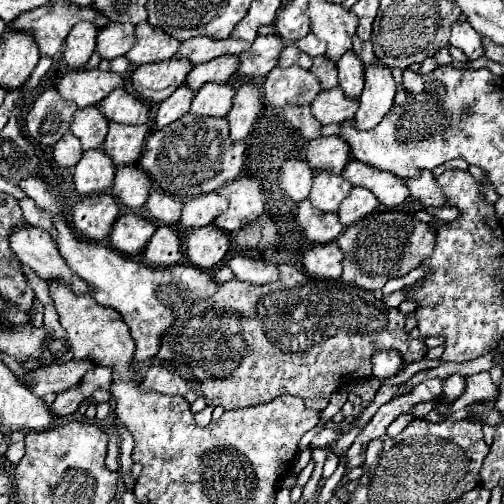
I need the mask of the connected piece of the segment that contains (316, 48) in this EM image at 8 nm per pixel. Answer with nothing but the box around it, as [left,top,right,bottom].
[294,34,326,58]

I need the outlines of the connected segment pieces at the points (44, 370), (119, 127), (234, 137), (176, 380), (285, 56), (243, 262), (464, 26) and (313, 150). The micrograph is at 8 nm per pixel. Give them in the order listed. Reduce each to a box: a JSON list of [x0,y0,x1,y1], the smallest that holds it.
[[18,360,94,396],[102,122,150,166],[226,84,262,142],[142,364,190,396],[278,44,302,68],[228,256,278,284],[450,22,484,60],[306,136,350,174]]

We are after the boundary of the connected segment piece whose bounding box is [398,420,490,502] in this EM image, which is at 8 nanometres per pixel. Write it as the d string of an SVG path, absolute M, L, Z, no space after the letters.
M412 420L400 434L400 440L420 440L420 436L440 436L440 440L452 440L464 456L468 456L468 476L460 476L460 484L456 484L456 492L448 496L448 500L458 500L472 488L480 484L478 472L482 460L488 454L488 444L482 438L482 426L464 422L430 422L430 420Z

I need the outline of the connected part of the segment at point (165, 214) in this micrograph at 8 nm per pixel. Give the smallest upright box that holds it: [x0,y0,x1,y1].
[146,192,182,226]

